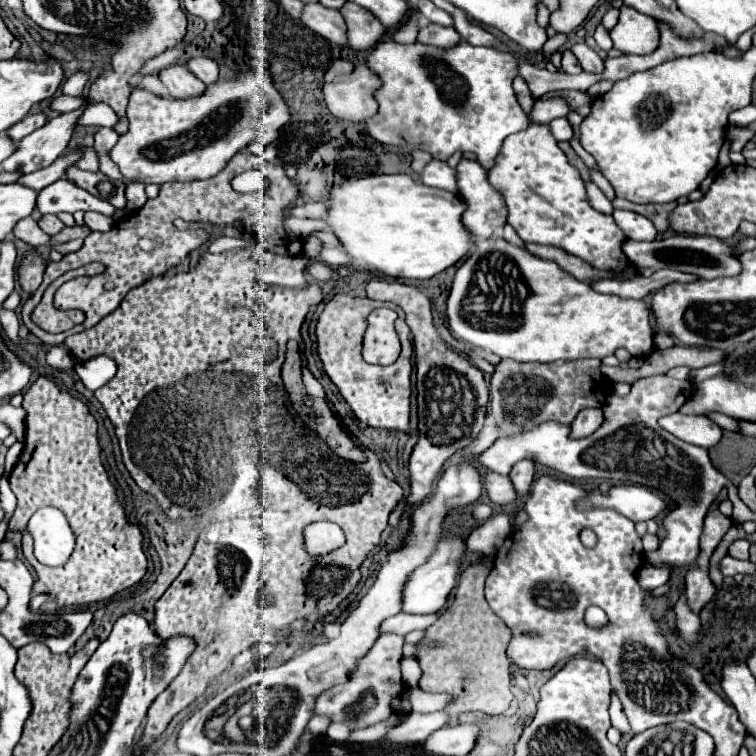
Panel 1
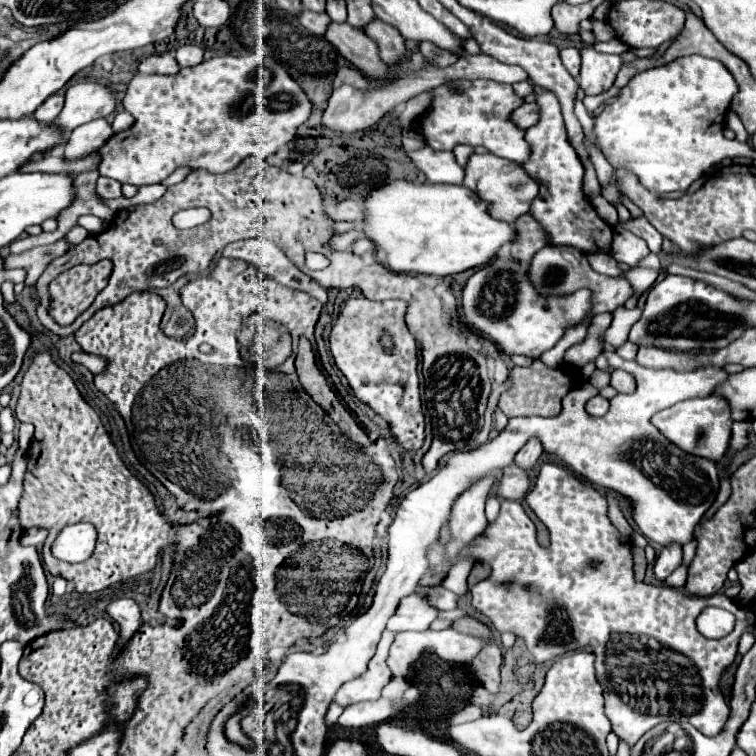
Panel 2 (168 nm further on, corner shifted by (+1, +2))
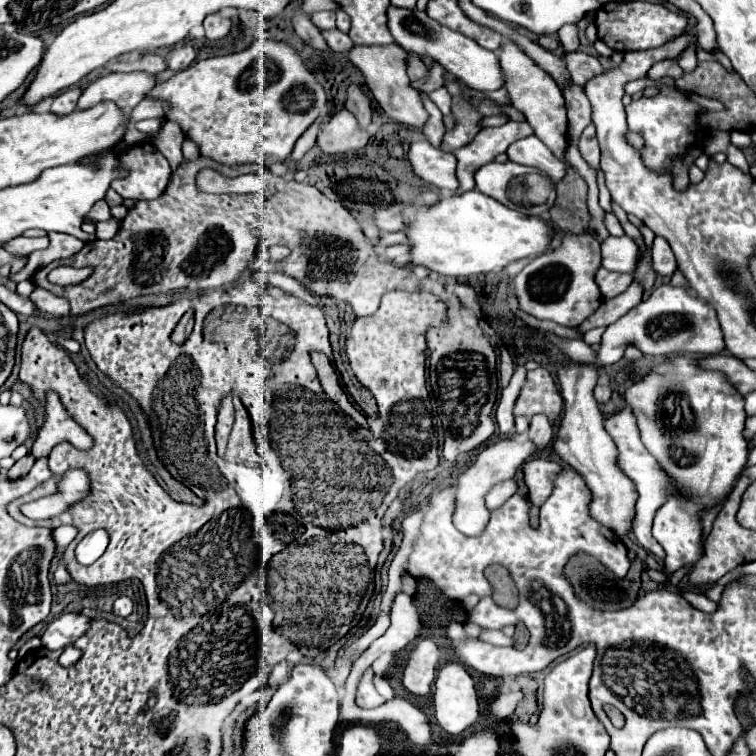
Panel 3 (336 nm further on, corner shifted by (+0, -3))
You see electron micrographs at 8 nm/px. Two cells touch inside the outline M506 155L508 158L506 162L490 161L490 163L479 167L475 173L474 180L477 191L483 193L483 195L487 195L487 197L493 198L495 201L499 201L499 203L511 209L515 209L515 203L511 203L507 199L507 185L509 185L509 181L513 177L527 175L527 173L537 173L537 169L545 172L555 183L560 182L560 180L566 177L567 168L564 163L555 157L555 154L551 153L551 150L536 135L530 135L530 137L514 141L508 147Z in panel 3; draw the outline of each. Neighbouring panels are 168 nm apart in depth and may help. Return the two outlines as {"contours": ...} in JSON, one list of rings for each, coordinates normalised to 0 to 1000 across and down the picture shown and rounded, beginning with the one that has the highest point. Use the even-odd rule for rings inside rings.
{"contours":[[[[709,179],[680,187],[672,194],[669,205],[677,216],[717,225],[734,242],[749,234],[750,222],[746,216]]],[[[648,213],[643,218],[638,218],[628,229],[628,249],[639,258],[652,262],[655,266],[681,276],[681,269],[676,269],[671,263],[671,245],[679,234],[687,231],[697,231],[697,229],[710,229],[708,221],[687,218],[677,213],[656,214]]]]}

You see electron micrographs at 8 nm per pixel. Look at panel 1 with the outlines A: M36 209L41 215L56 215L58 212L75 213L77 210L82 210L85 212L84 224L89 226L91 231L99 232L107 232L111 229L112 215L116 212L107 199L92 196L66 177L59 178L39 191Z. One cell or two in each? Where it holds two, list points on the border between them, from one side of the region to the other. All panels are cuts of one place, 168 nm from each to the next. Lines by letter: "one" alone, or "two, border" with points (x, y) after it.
A: two, border (85, 213), (88, 210), (93, 210), (111, 217)

